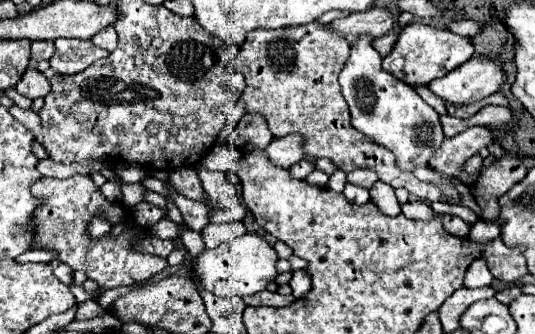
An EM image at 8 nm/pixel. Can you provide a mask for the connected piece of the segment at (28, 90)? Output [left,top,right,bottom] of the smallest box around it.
[16,68,50,100]

